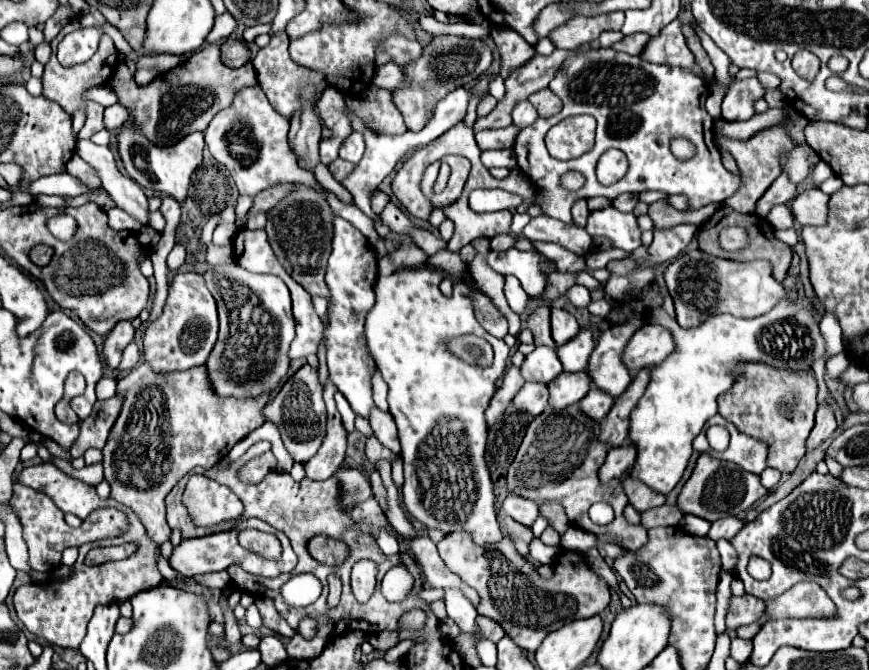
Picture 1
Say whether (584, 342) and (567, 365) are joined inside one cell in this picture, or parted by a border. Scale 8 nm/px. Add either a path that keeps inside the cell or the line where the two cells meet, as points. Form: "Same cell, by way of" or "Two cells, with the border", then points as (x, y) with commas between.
Same cell, by way of (586, 349)

